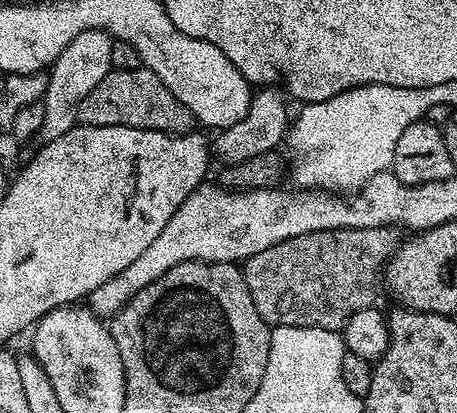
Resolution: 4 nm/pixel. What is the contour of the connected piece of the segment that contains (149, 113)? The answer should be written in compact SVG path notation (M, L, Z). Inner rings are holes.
M144 68L140 70L110 69L109 74L103 76L103 80L99 80L99 84L95 84L95 88L87 92L87 96L83 96L83 104L79 104L77 120L82 126L130 126L140 130L158 130L164 134L180 135L190 133L195 126L191 108L175 100L175 96L167 89L167 84L163 84L163 80L155 76L155 72Z

